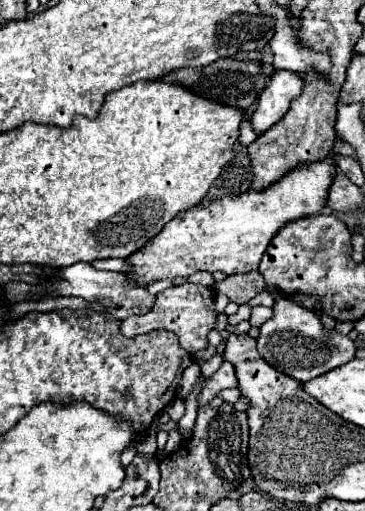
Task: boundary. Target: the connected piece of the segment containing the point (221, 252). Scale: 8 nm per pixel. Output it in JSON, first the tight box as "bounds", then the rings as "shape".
{"bounds":[125,152,337,288],"shape":[[[335,152],[321,162],[313,162],[313,166],[297,166],[293,174],[285,174],[281,182],[275,182],[265,190],[249,190],[239,196],[223,196],[211,202],[201,202],[193,210],[185,210],[173,218],[165,230],[149,242],[149,246],[143,246],[137,254],[125,258],[131,266],[131,274],[127,276],[137,286],[147,288],[157,280],[191,276],[199,270],[219,270],[227,276],[253,272],[257,270],[269,242],[285,224],[313,216],[327,204],[333,174],[337,174]]]}

